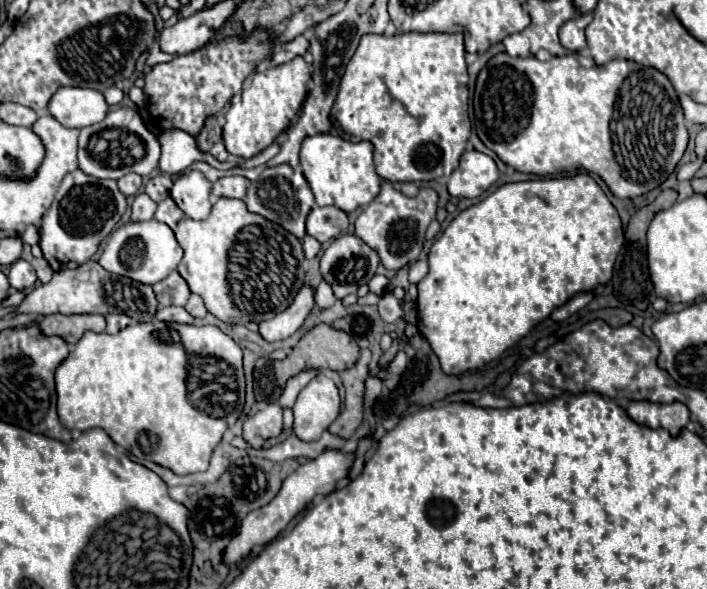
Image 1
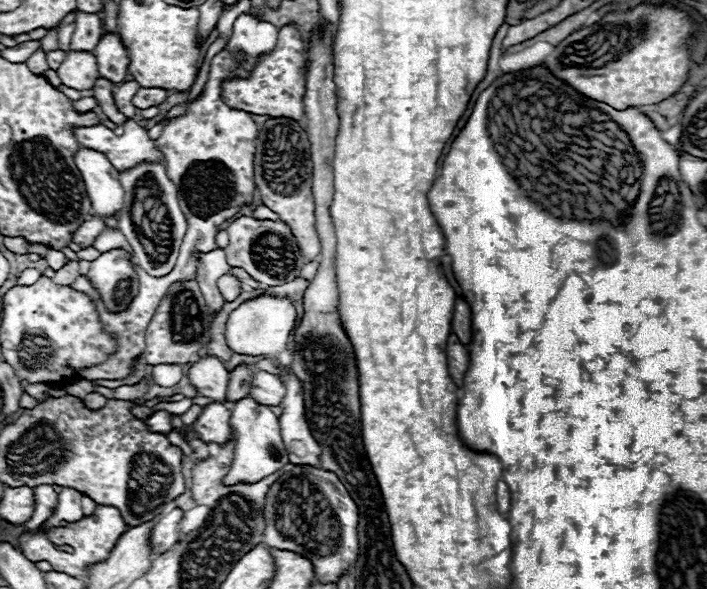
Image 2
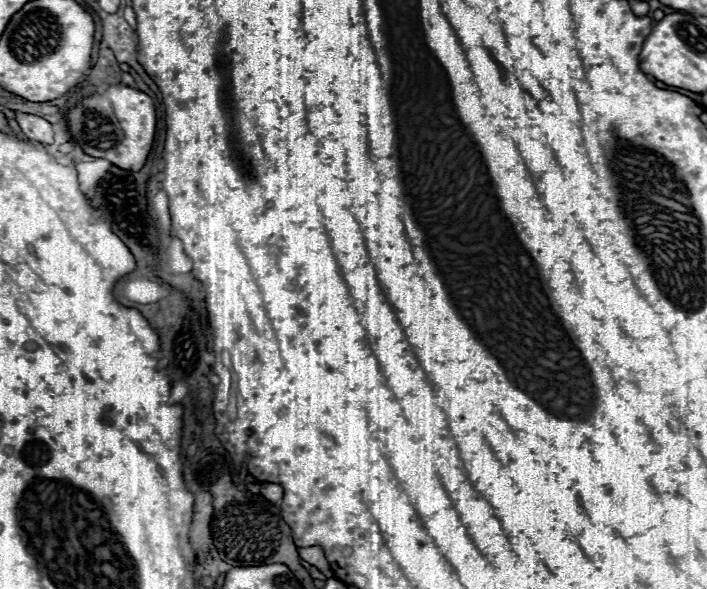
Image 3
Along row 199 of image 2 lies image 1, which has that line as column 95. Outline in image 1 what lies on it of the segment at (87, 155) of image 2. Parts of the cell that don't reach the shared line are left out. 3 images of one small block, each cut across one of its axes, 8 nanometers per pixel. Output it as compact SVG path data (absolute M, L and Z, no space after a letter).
M62 86L52 96L48 112L68 128L84 128L106 118L108 102L98 90Z

